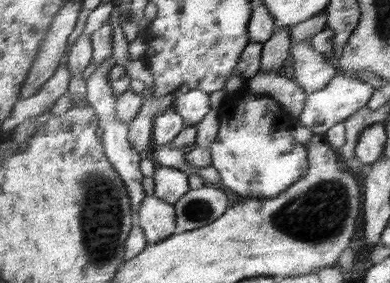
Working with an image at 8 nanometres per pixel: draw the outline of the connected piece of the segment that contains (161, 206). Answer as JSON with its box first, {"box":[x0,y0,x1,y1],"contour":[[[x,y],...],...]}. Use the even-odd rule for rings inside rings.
{"box":[137,194,179,245],"contour":[[[155,194],[145,199],[137,219],[137,224],[145,229],[149,245],[167,240],[177,232],[179,226],[177,206]]]}

